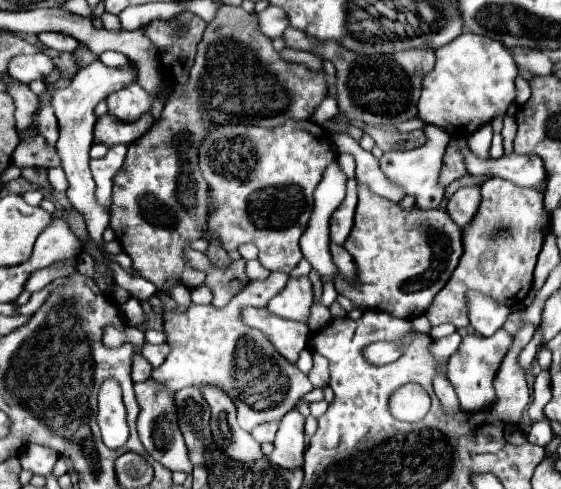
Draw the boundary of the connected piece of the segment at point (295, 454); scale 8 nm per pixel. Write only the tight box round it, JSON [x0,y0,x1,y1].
[267,412,305,470]

